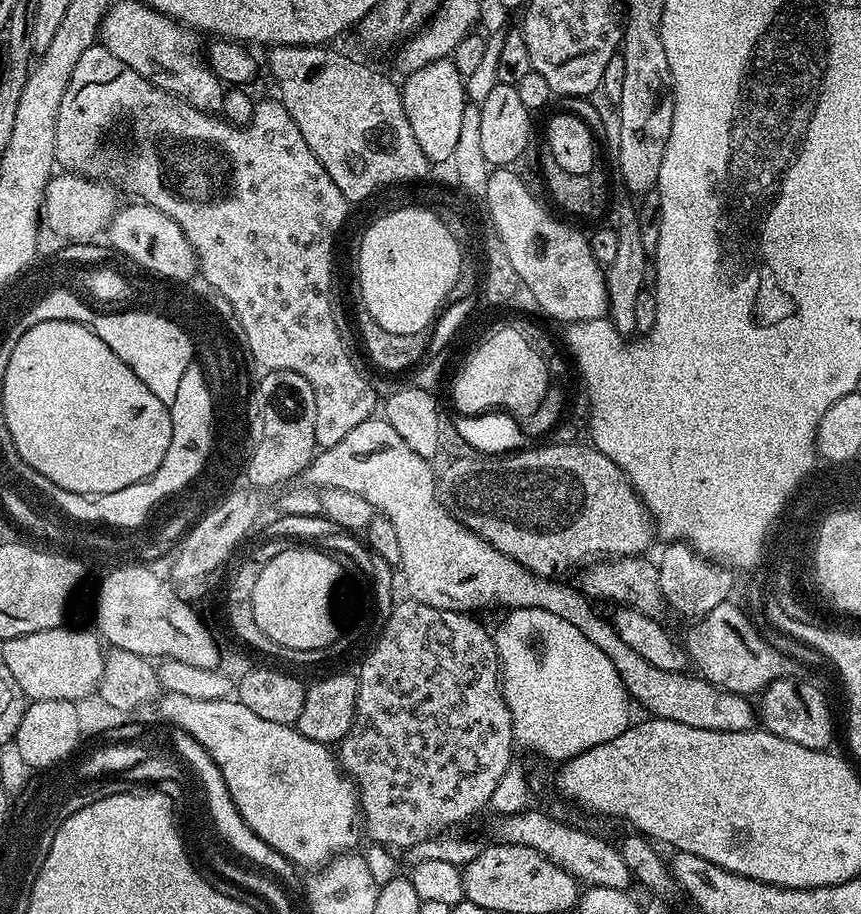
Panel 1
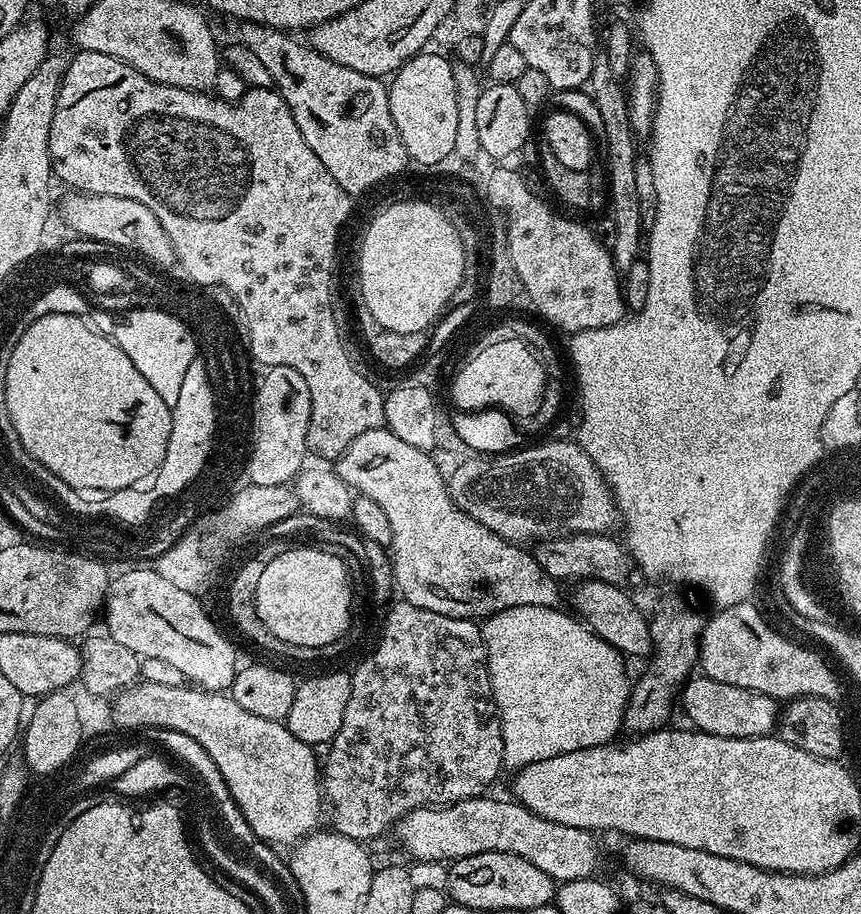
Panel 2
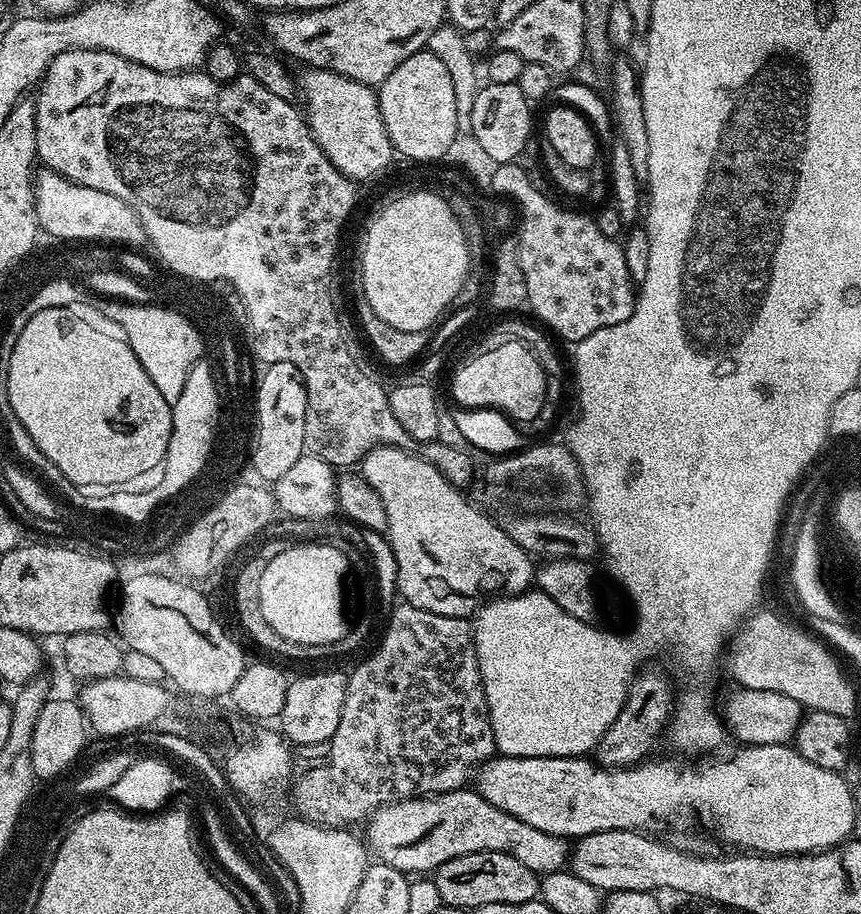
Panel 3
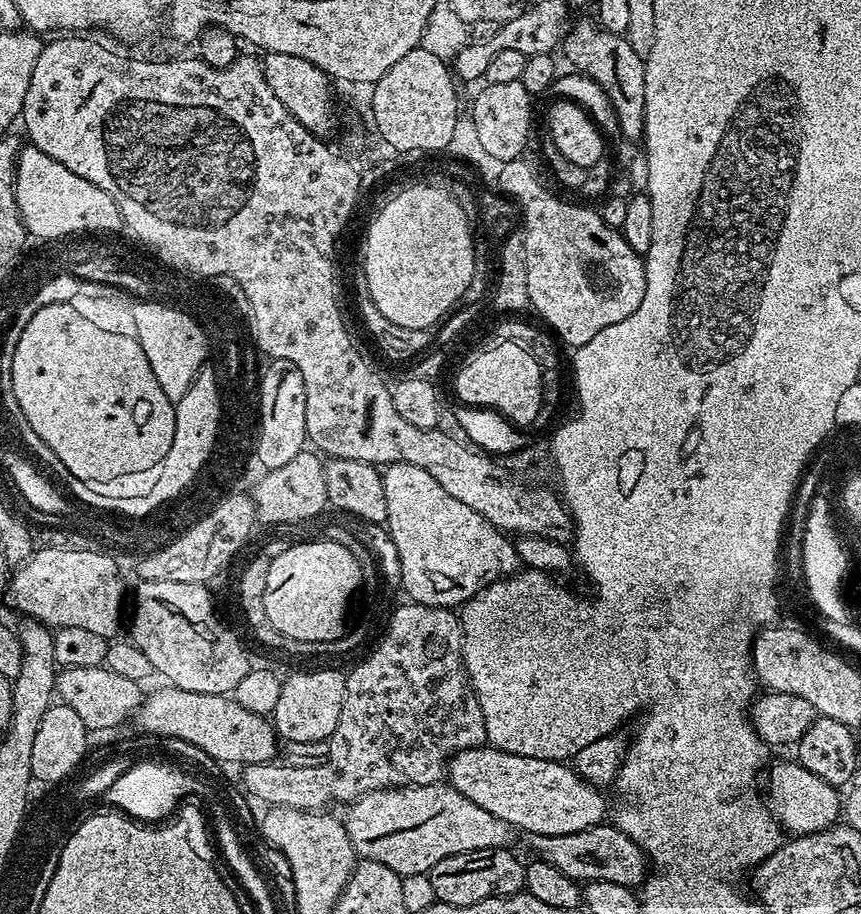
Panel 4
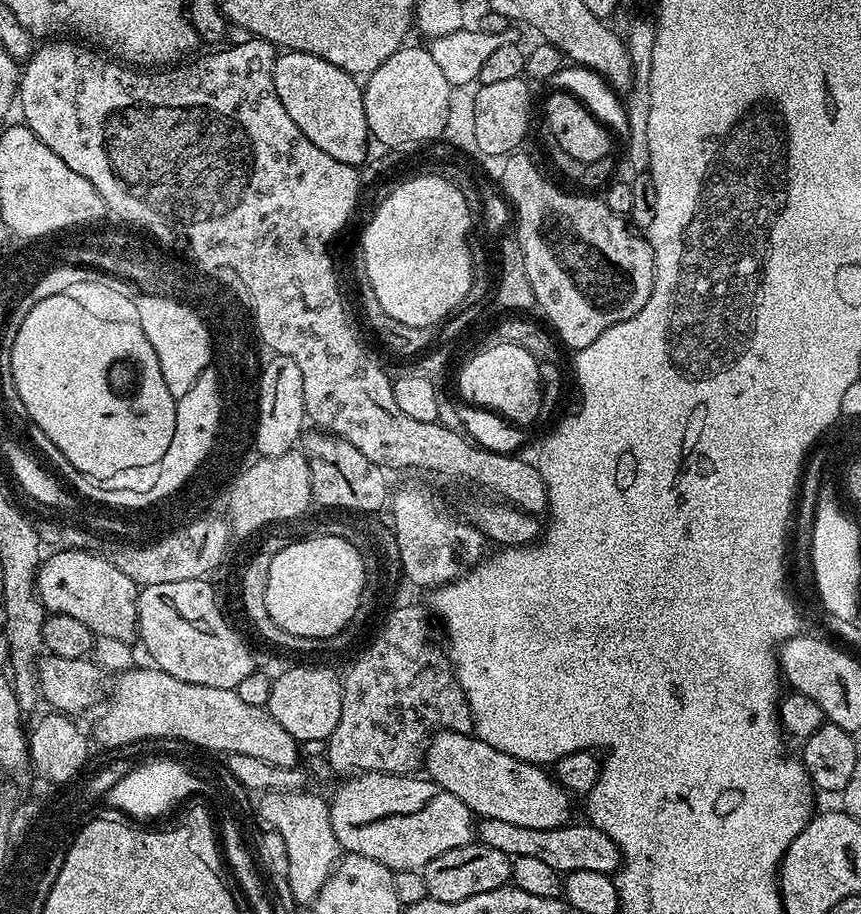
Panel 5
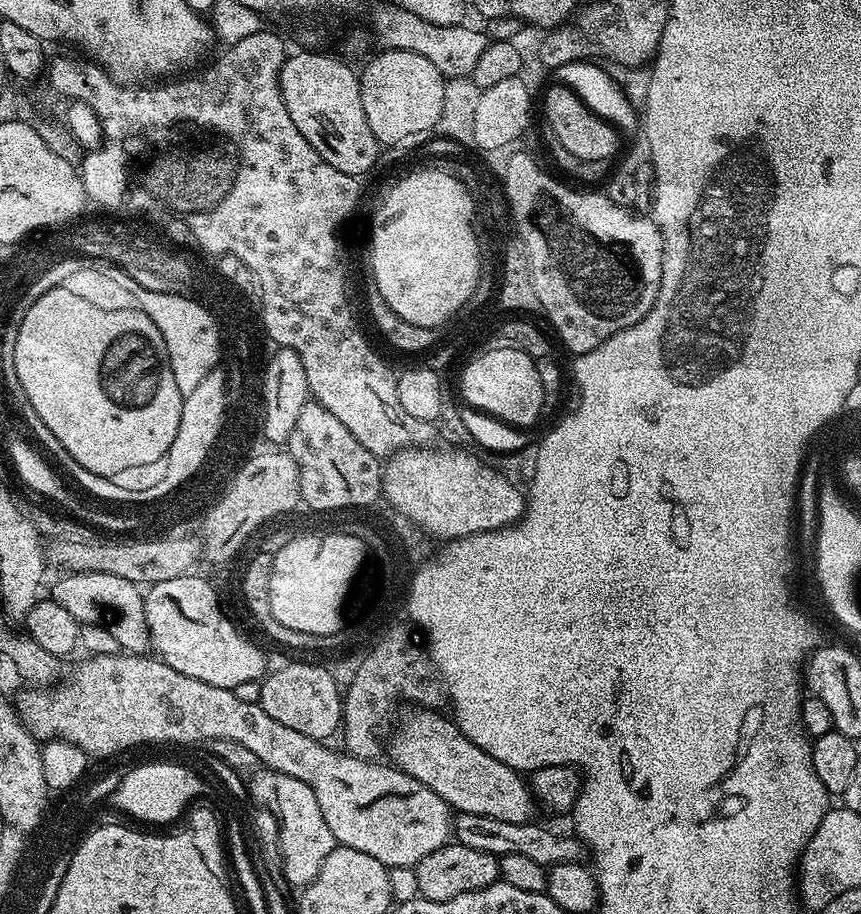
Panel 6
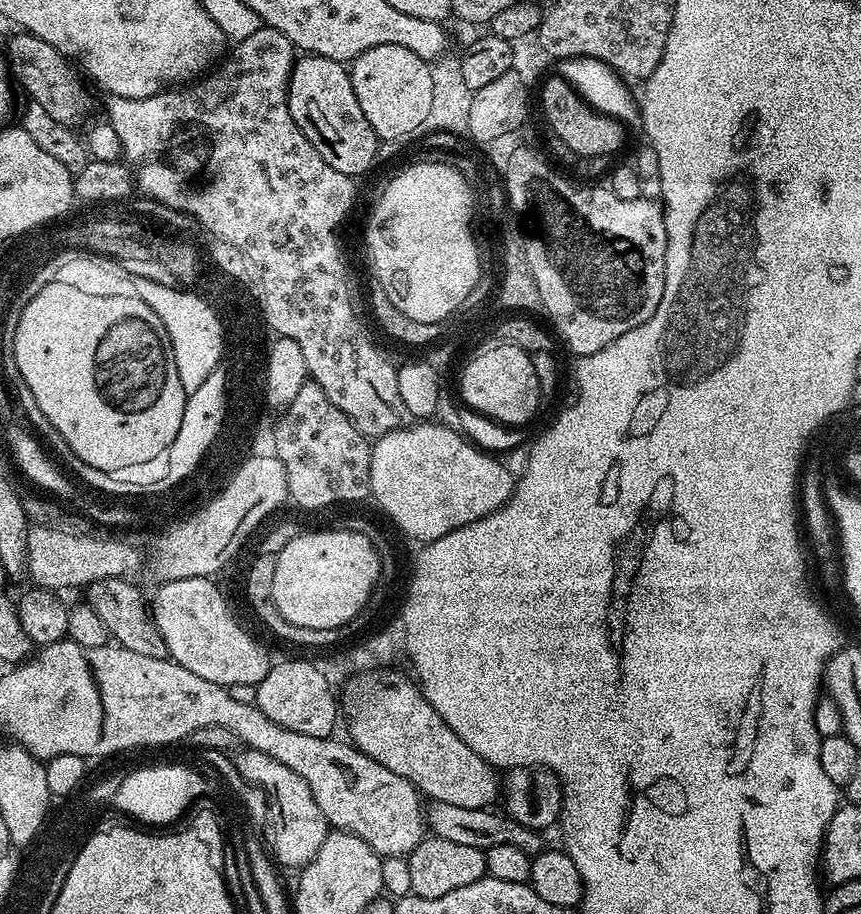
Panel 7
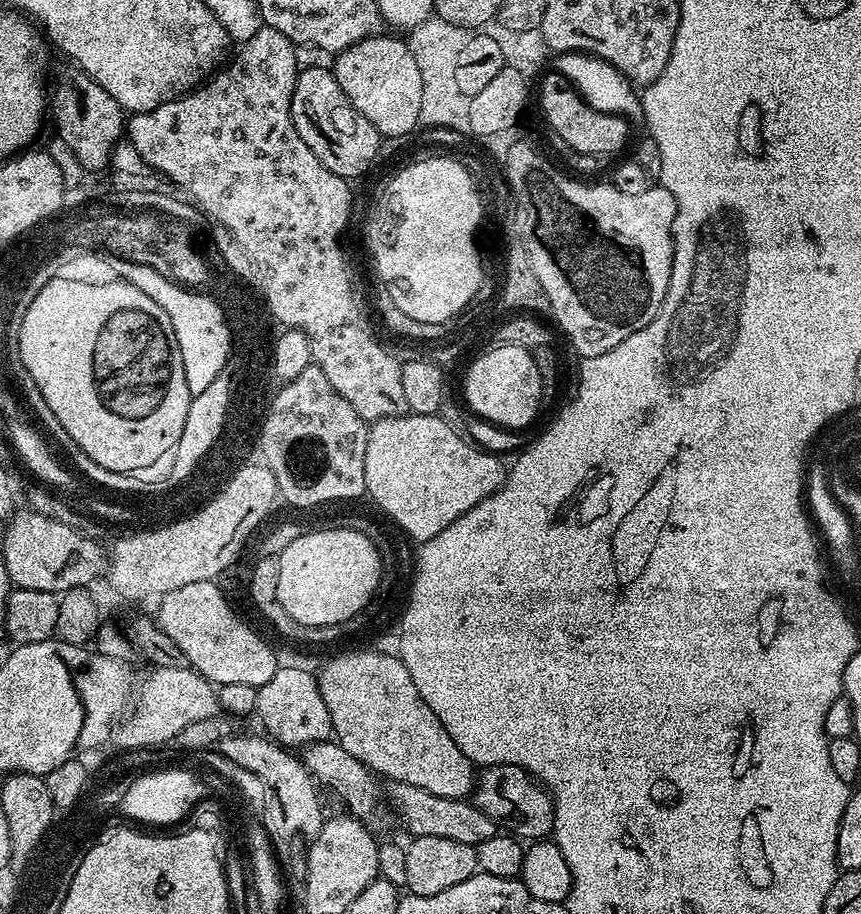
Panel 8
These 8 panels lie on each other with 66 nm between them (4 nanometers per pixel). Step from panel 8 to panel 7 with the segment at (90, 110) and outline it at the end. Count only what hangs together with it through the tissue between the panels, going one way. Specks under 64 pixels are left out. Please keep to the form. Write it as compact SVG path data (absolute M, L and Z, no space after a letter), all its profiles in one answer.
M21 31L8 44L7 59L11 69L24 83L24 88L40 104L48 104L48 116L56 124L76 124L84 116L85 77L70 63L67 56L61 54L49 42Z

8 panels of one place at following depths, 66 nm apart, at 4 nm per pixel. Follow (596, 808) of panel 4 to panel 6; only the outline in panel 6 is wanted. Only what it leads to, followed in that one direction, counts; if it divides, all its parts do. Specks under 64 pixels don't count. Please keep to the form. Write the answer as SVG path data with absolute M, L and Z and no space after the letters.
M414 710L414 713L406 715L398 732L394 736L394 748L392 750L391 763L400 771L418 778L438 798L442 798L448 807L457 813L486 814L490 818L502 818L502 822L529 823L533 819L532 808L534 809L534 793L529 781L524 780L517 769L511 768L506 762L498 762L498 758L490 758L486 750L474 746L466 734L462 734L451 719L448 720L436 710Z

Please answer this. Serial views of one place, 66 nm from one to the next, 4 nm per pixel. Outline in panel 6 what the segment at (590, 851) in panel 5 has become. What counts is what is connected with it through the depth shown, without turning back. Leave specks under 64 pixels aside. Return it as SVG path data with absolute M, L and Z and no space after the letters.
M459 813L454 820L454 840L462 846L470 846L470 850L482 850L489 852L494 857L502 857L506 854L523 854L525 858L531 858L534 862L545 866L553 864L575 864L581 859L580 855L585 855L586 849L575 835L559 836L556 832L551 832L548 828L543 828L537 822L502 822L502 818L490 818L486 814L466 814Z

